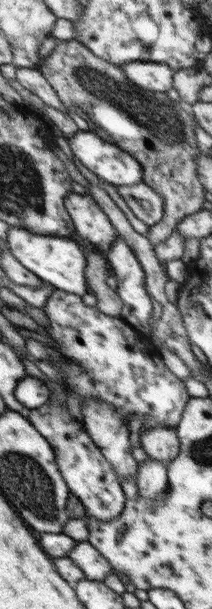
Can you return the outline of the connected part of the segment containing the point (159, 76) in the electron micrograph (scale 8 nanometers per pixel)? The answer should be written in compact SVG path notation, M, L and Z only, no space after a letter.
M129 62L120 68L127 79L143 90L156 94L173 88L174 71L165 63Z

